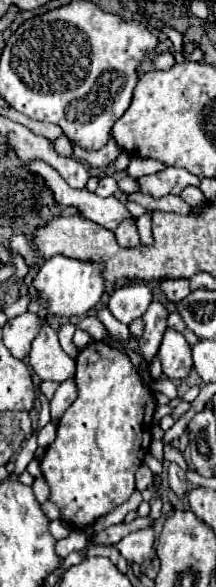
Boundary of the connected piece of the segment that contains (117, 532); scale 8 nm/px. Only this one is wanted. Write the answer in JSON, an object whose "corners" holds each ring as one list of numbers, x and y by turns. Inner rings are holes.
{"corners":[[144,517,144,519,134,519,132,523,120,523,120,525,112,525,104,531,98,531,92,535,92,543,94,545,114,545,118,543,122,537,126,537,130,531,136,531,136,529,142,529,142,527,148,527,150,525,150,517]]}

